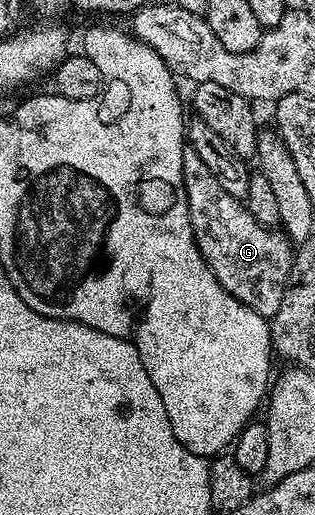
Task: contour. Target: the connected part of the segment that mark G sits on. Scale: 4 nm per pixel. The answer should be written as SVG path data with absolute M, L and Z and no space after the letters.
M190 147L184 150L182 175L184 176L186 203L190 211L190 227L194 231L196 246L200 249L204 262L208 265L208 270L216 276L222 288L230 291L230 295L234 295L234 299L246 303L246 307L258 311L258 315L271 319L284 307L286 286L292 275L293 243L285 237L283 232L260 225L258 219L254 219L254 215L250 215L247 204L224 193L218 179L214 179L214 175L210 175L210 167L206 167L206 163L202 163L202 159L198 159L198 155Z

